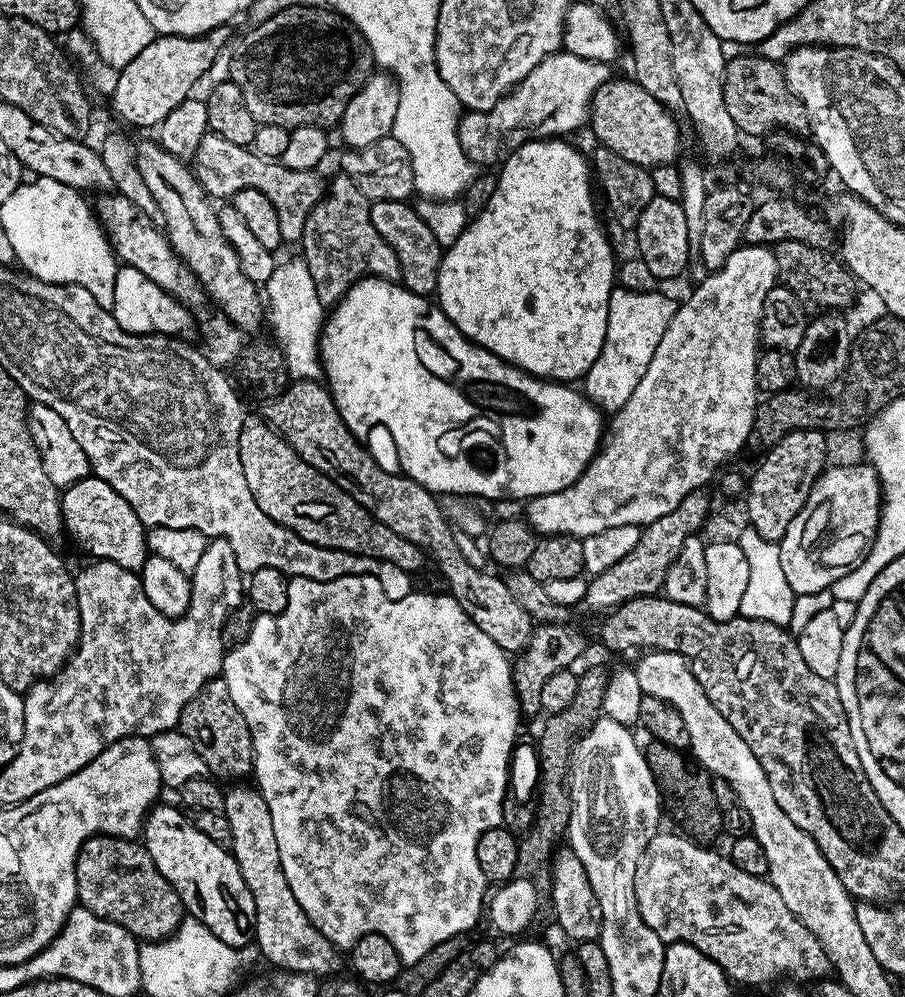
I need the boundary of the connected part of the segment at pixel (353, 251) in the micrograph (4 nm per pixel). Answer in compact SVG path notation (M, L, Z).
M337 174L333 180L327 181L326 194L314 210L310 210L304 227L302 259L309 266L321 304L335 306L352 289L352 285L365 276L399 281L398 256L390 250L382 234L374 230L370 222L371 209L368 197L360 193L352 179Z

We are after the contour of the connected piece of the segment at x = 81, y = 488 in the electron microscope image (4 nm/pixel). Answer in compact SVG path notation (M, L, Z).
M87 475L78 482L63 489L58 500L58 509L64 515L64 524L68 532L92 555L96 560L109 560L118 566L129 570L139 570L144 567L144 561L149 555L149 547L146 543L146 529L140 523L140 519L128 502L118 494L106 482L102 482L97 476Z

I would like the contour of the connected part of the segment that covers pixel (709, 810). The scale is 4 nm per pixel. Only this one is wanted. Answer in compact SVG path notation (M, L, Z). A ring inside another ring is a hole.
M652 740L649 745L644 748L644 757L657 781L667 791L668 788L672 791L672 800L676 803L680 824L685 828L681 829L697 842L712 842L708 840L714 839L718 834L721 835L724 827L718 802L714 798L712 773L706 768L701 768L695 759L689 758L683 751L664 745L660 740Z

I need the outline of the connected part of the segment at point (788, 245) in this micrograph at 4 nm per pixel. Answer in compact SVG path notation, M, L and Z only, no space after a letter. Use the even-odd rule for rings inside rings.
M781 240L775 245L774 251L779 283L790 289L797 301L808 305L817 300L824 310L847 310L851 307L858 288L852 274L835 255L827 256L829 253L825 249L802 240Z

